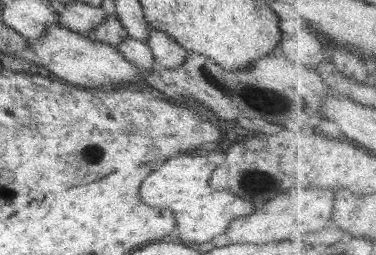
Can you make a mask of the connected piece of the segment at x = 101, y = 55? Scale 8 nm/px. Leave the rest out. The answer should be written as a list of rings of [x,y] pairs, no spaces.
[[[59,23],[46,28],[46,32],[29,42],[30,49],[40,58],[40,66],[46,68],[53,78],[64,79],[67,83],[78,87],[94,87],[110,89],[123,86],[124,83],[137,82],[142,72],[153,71],[158,65],[154,62],[152,49],[142,41],[128,37],[118,47],[88,38],[85,34],[70,31]]]

